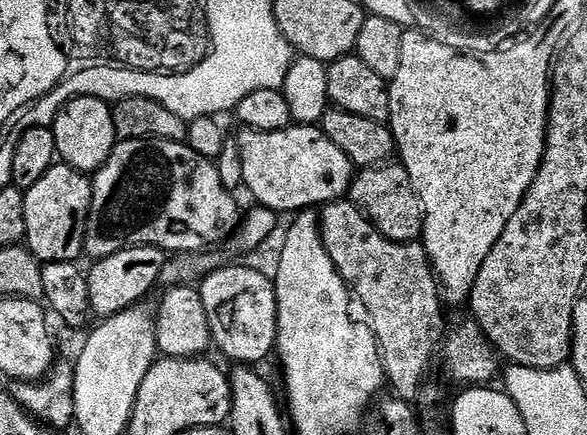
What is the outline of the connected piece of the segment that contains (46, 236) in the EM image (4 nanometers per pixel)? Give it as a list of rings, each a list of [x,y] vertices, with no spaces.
[[[64,162],[54,163],[52,168],[35,182],[35,186],[24,189],[25,201],[23,202],[23,218],[27,226],[25,244],[29,253],[35,259],[40,260],[42,265],[51,262],[74,262],[82,259],[85,250],[85,223],[91,210],[91,198],[93,197],[93,182],[86,173],[75,170]]]

